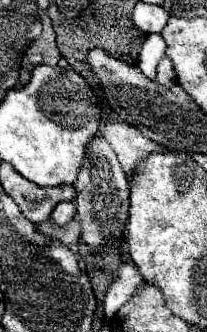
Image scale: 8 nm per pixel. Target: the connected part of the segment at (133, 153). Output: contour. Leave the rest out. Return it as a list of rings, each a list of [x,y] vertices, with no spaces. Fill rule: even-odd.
[[[122,120],[102,124],[100,134],[108,140],[108,144],[116,152],[116,156],[118,156],[118,160],[128,176],[134,176],[138,160],[146,158],[150,152],[164,150],[156,142],[142,138],[142,134],[138,134],[138,130],[134,130],[134,126],[128,126]]]

